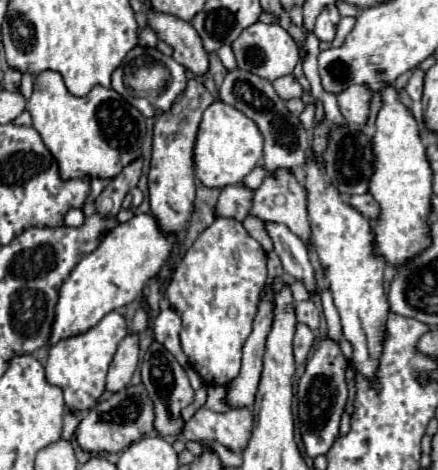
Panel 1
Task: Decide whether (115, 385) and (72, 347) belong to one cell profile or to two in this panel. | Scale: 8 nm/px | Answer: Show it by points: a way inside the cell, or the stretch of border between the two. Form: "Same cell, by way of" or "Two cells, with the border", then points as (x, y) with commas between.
Two cells, with the border (106, 390), (106, 377), (110, 365), (112, 364), (114, 355), (118, 350), (119, 344), (128, 336), (128, 333), (130, 331)

